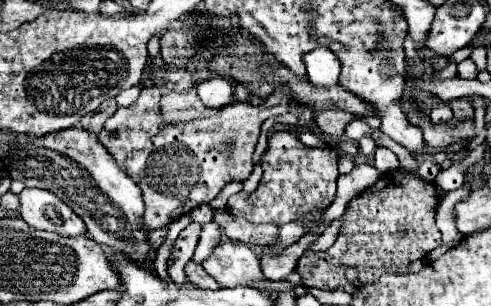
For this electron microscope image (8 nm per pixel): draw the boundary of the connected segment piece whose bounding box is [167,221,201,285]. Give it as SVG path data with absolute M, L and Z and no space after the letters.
M193 221L187 229L183 229L183 231L179 233L179 237L177 237L175 243L173 243L167 273L169 273L169 277L171 277L177 285L181 285L181 283L187 281L183 267L185 267L185 263L193 257L193 253L195 253L195 249L197 249L199 233L201 233L201 225Z

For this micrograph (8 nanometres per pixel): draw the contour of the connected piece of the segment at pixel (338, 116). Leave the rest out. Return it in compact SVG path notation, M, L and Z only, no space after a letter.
M319 111L319 117L317 117L317 129L323 133L325 139L329 141L335 141L337 137L343 137L345 133L345 125L355 119L355 115L351 113L345 113L345 111Z

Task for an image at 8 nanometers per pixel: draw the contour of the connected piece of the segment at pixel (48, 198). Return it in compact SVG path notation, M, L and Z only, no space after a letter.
M23 189L19 193L19 217L35 229L71 237L85 233L85 223L47 189Z

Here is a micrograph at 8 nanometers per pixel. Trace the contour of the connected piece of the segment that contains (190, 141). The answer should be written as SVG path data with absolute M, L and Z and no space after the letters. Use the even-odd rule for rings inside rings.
M143 87L137 101L127 109L117 109L99 133L103 147L113 153L117 165L143 191L143 221L151 231L213 201L227 181L247 179L253 171L251 155L263 121L287 113L291 107L291 99L283 87L255 107L251 103L235 103L219 109L215 117L169 123L159 117L161 94L158 87ZM227 137L231 137L231 157L223 155L223 141Z

